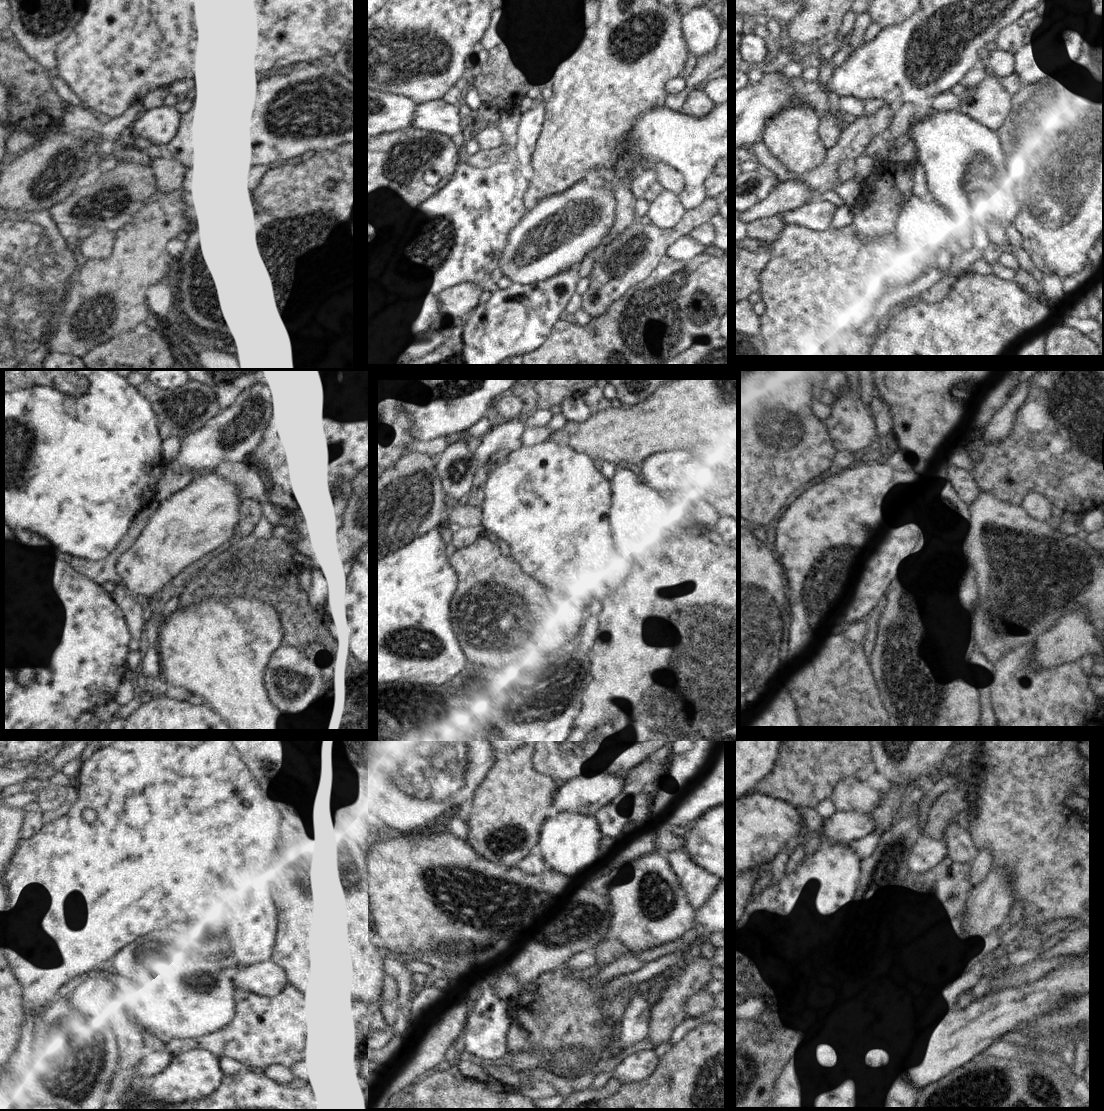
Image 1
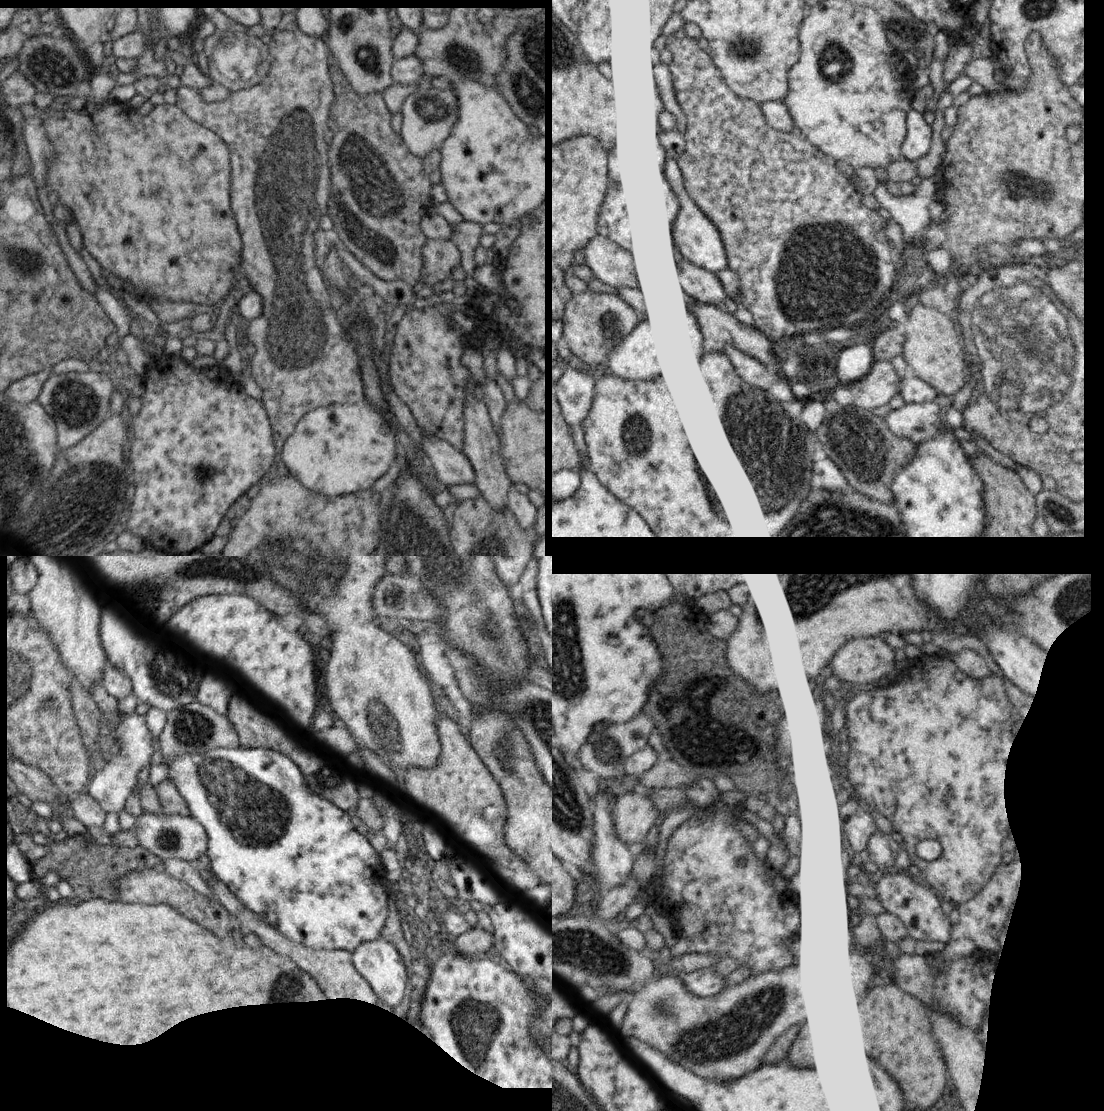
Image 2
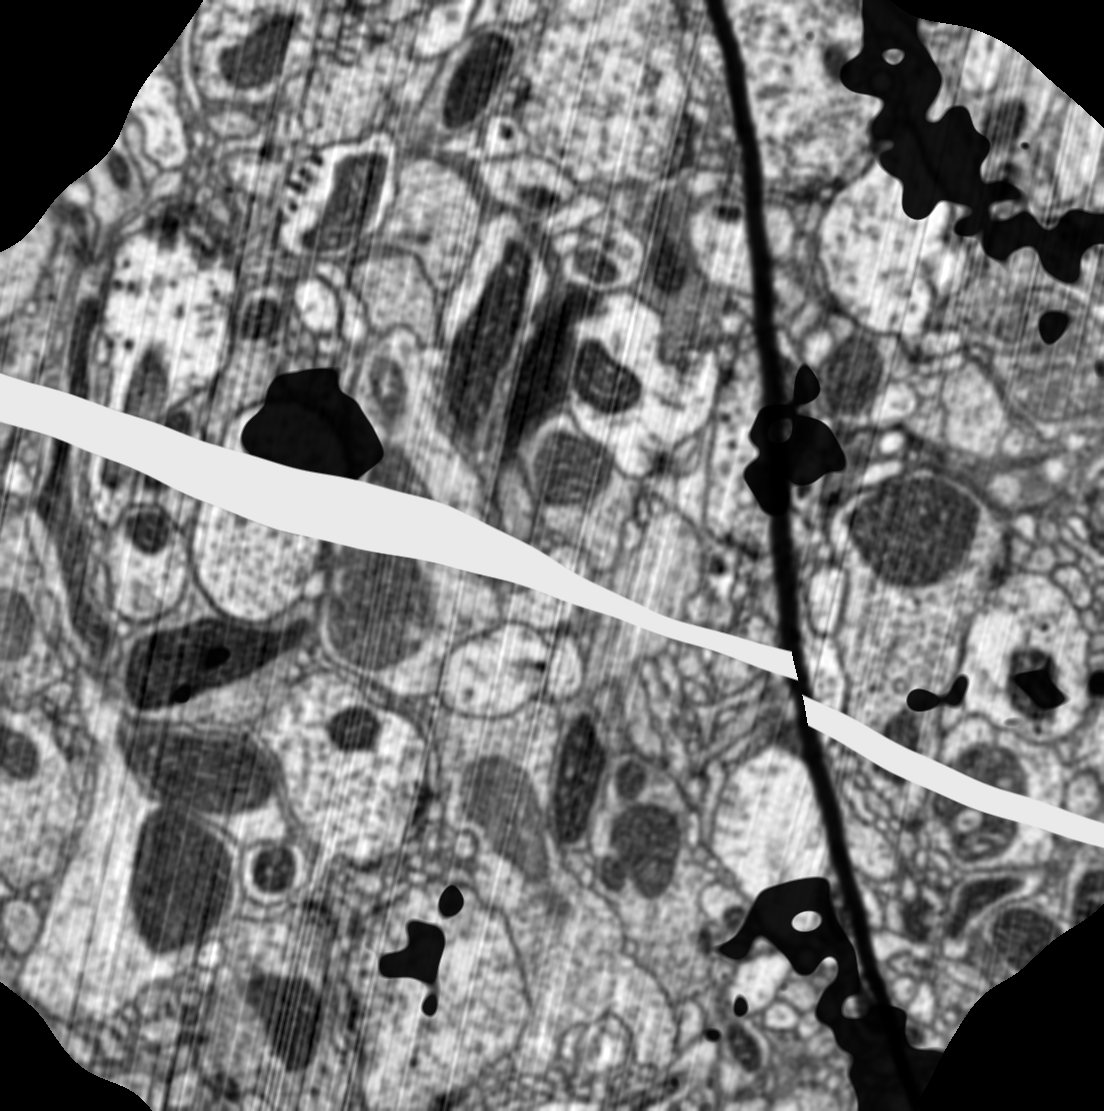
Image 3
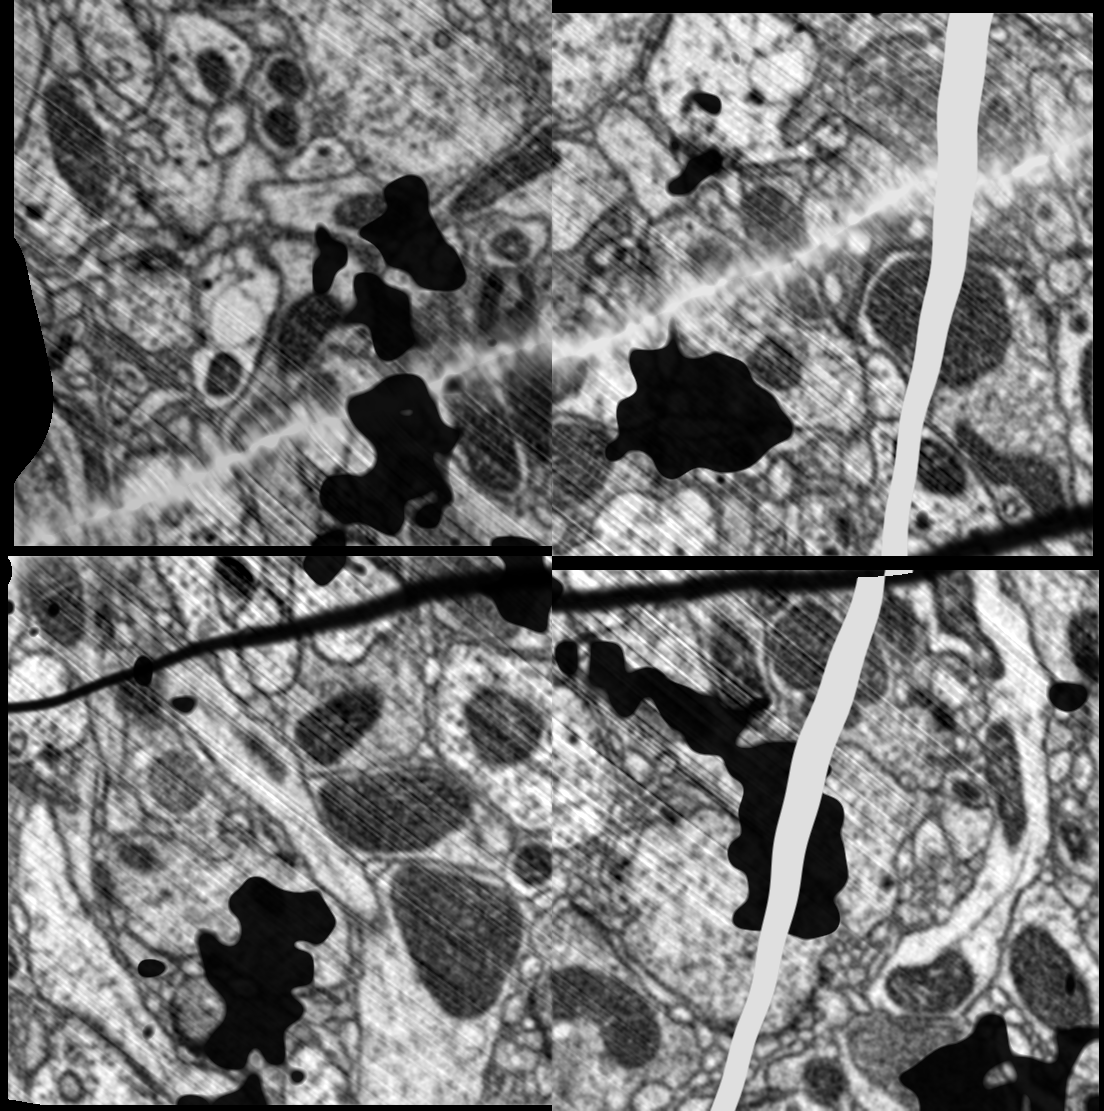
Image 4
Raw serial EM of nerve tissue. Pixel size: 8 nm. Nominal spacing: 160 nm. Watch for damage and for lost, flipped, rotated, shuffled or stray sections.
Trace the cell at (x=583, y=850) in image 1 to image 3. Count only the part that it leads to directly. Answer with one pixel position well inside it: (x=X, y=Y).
(x=314, y=300)

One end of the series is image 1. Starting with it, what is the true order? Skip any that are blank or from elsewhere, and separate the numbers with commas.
1, 4, 3, 2

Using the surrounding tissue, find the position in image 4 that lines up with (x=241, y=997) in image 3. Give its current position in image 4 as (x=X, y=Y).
(x=564, y=1007)

